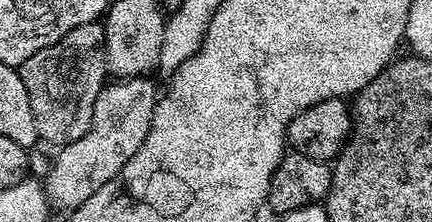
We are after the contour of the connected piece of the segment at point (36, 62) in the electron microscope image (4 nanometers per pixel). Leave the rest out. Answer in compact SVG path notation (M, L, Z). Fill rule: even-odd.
M101 21L80 24L68 36L48 48L40 48L17 67L20 80L28 91L32 116L36 116L36 132L43 143L51 142L54 148L80 140L92 124L92 108L108 82L106 69L106 28Z

